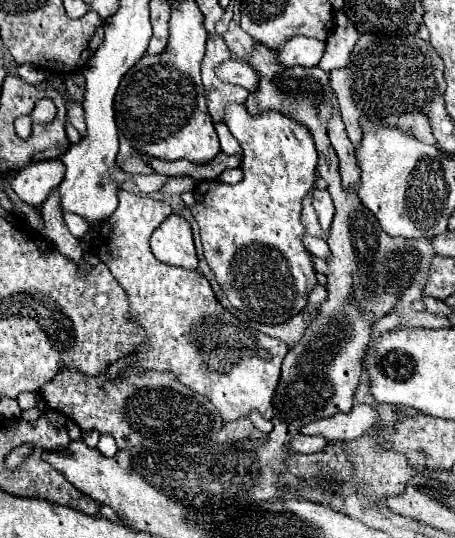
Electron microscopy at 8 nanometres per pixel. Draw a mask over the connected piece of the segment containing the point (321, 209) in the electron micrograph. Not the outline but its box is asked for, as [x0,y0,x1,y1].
[312,190,334,234]

